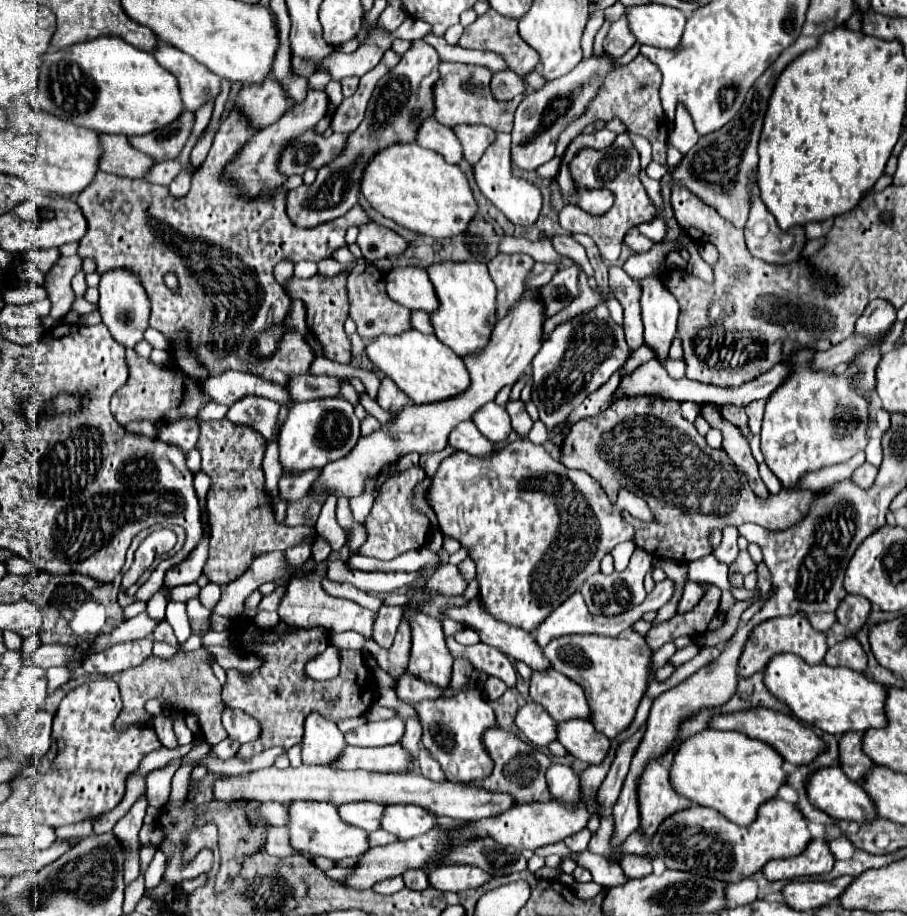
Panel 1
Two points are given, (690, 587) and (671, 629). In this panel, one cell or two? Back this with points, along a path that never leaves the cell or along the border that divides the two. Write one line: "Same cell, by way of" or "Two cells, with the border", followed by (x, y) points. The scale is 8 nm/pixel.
Two cells, with the border (677, 615), (686, 614), (699, 603), (704, 594), (704, 590), (700, 587), (699, 583)

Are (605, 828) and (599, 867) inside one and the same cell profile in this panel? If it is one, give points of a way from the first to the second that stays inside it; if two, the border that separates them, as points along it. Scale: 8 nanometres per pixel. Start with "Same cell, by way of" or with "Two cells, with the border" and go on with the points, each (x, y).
Two cells, with the border (587, 851), (592, 852), (596, 855), (601, 855), (606, 858), (609, 858)

